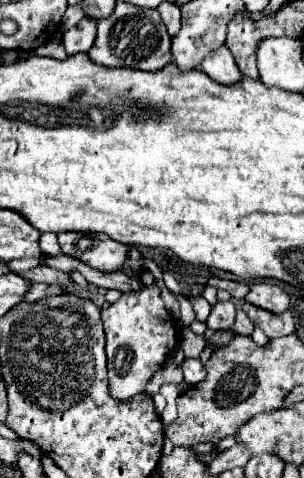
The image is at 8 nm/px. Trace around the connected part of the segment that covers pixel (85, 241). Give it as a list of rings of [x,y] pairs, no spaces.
[[[59,233],[59,245],[65,255],[81,259],[93,269],[111,273],[121,271],[127,261],[129,247],[125,243],[113,241],[107,235],[85,235],[85,233]]]

